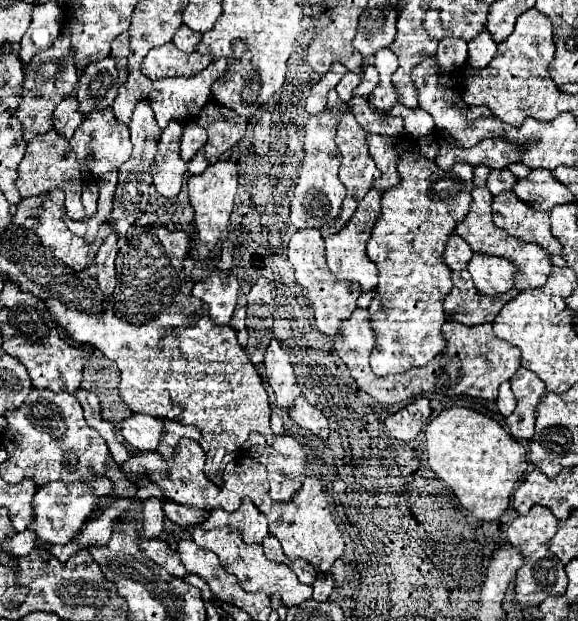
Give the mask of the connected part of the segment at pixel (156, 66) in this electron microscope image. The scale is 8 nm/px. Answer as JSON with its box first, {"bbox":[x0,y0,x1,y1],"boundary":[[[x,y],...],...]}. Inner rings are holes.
{"bbox":[142,44,212,80],"boundary":[[[164,44],[152,48],[146,54],[142,62],[142,74],[150,80],[158,80],[164,76],[194,76],[202,72],[210,64],[210,60],[212,56],[204,56],[200,52],[186,54],[174,44]]]}

